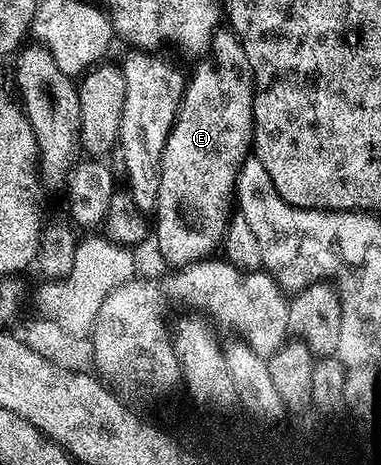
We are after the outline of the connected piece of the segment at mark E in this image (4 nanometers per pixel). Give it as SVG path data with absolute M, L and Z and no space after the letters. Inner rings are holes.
M216 32L210 52L199 63L191 77L189 73L179 114L159 164L153 239L155 235L155 245L164 263L175 265L171 267L206 261L222 246L233 221L235 180L253 149L251 108L255 90L245 47L234 33Z

